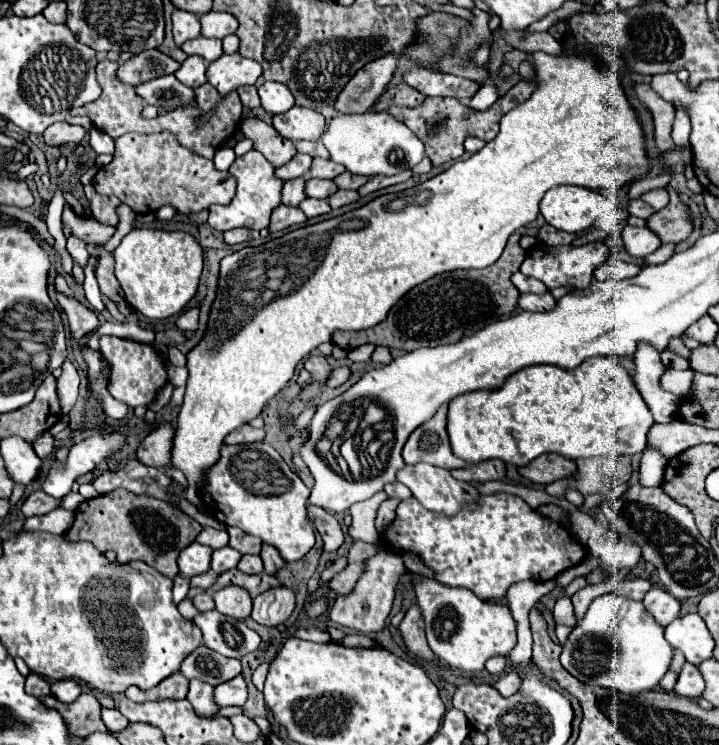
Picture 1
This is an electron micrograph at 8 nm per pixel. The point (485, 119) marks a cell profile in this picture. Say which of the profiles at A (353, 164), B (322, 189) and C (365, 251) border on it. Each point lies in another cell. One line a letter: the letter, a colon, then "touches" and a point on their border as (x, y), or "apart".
A: touches (410, 129)
B: apart
C: touches (512, 109)

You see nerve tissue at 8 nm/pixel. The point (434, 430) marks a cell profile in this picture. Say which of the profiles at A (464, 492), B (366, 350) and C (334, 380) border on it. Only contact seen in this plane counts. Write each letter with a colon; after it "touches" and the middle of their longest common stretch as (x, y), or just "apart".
A: touches (429, 464)
B: apart
C: apart

